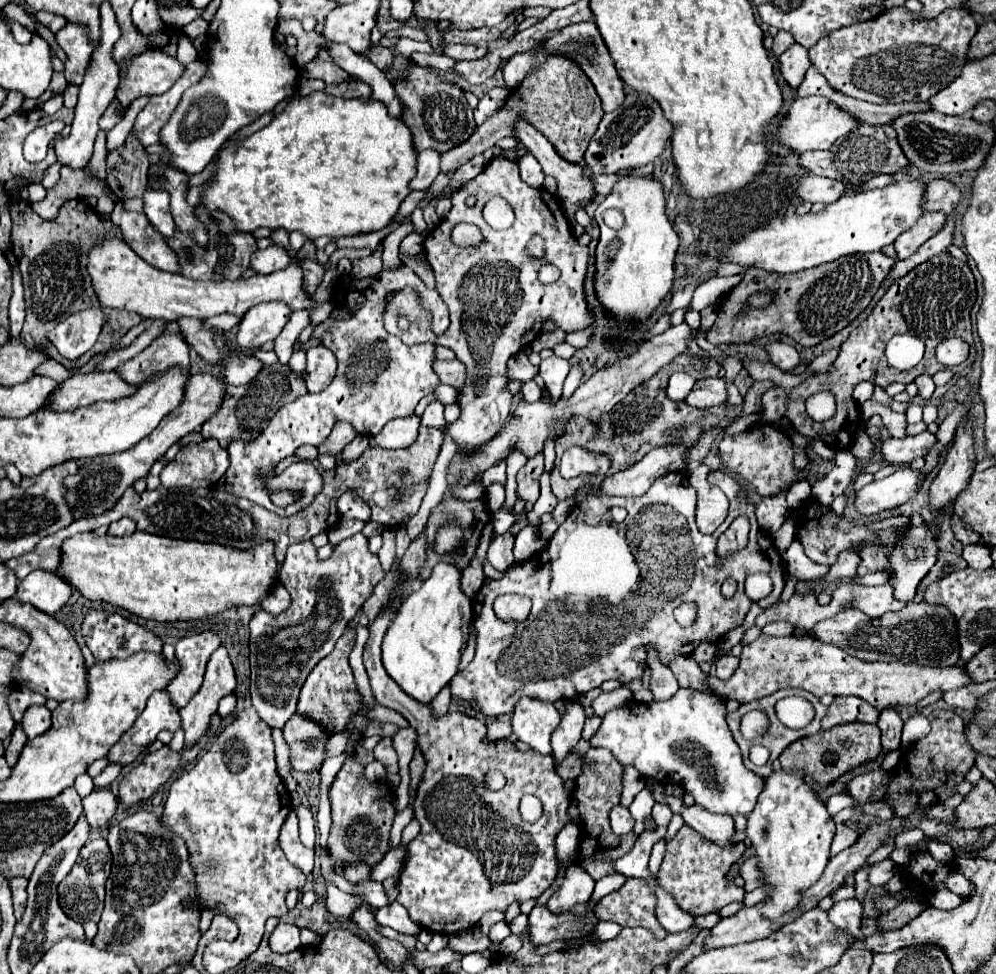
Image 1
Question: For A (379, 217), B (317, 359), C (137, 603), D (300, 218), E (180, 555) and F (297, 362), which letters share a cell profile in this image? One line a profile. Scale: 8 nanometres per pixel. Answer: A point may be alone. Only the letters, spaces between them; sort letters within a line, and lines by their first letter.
A D
B
C E
F

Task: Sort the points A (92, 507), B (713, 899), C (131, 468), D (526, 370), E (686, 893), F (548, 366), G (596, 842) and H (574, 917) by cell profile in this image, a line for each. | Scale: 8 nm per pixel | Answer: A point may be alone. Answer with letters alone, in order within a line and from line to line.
A C
B E
D
F
G
H

